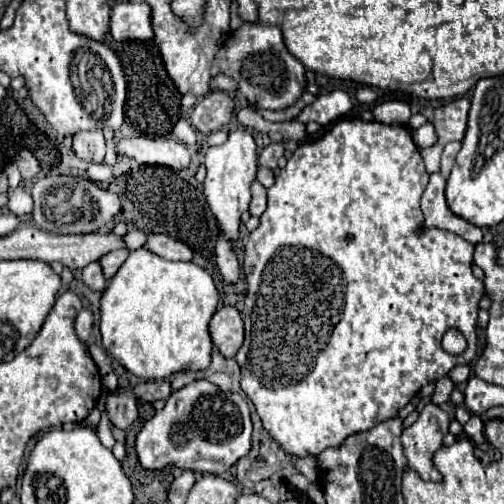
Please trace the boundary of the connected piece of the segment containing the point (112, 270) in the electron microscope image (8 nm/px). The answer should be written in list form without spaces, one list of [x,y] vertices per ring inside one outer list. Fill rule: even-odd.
[[[117,249],[117,251],[111,251],[111,253],[107,253],[107,255],[101,257],[99,263],[101,263],[103,273],[105,273],[107,279],[111,279],[117,273],[117,269],[123,265],[123,261],[127,259],[127,255],[129,255],[129,249]]]

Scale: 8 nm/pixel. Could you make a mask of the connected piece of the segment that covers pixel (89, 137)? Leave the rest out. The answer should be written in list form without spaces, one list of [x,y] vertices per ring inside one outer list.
[[[81,131],[73,135],[73,151],[87,161],[103,161],[105,157],[105,139],[103,131]]]

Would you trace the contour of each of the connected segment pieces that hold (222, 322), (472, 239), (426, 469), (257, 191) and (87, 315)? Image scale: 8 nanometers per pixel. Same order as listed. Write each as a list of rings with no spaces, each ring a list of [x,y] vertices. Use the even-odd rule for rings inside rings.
[[[225,305],[217,309],[209,323],[209,333],[213,337],[213,345],[225,357],[235,357],[237,349],[243,345],[243,319],[237,307]]]
[[[441,173],[431,175],[431,181],[423,193],[423,215],[425,215],[425,227],[437,227],[457,233],[471,245],[477,245],[483,239],[479,227],[467,223],[465,219],[449,211],[445,203],[445,179],[441,177]]]
[[[427,403],[421,409],[419,419],[401,435],[407,465],[415,469],[425,481],[441,481],[439,471],[431,463],[431,457],[441,447],[447,429],[449,415],[441,407]]]
[[[253,181],[251,191],[253,191],[253,199],[251,199],[249,213],[251,213],[253,217],[259,217],[259,215],[265,211],[265,207],[267,207],[267,195],[265,195],[265,187],[263,187],[259,181]]]
[[[85,307],[85,309],[81,309],[81,313],[75,319],[75,331],[81,341],[89,341],[91,329],[93,329],[93,313],[89,307]]]

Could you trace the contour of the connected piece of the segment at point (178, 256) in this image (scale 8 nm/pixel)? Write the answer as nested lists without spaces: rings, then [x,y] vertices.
[[[149,235],[143,247],[169,261],[191,261],[193,259],[193,251],[185,243],[169,235]]]

